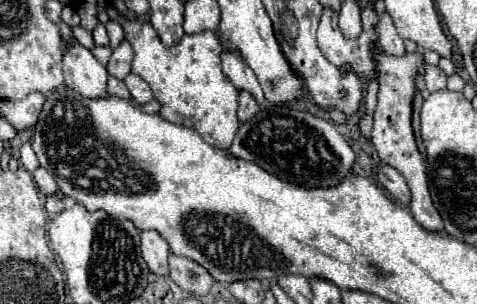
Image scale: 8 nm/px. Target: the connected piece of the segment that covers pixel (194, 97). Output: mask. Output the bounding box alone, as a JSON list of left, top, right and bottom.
[118,16,240,150]

